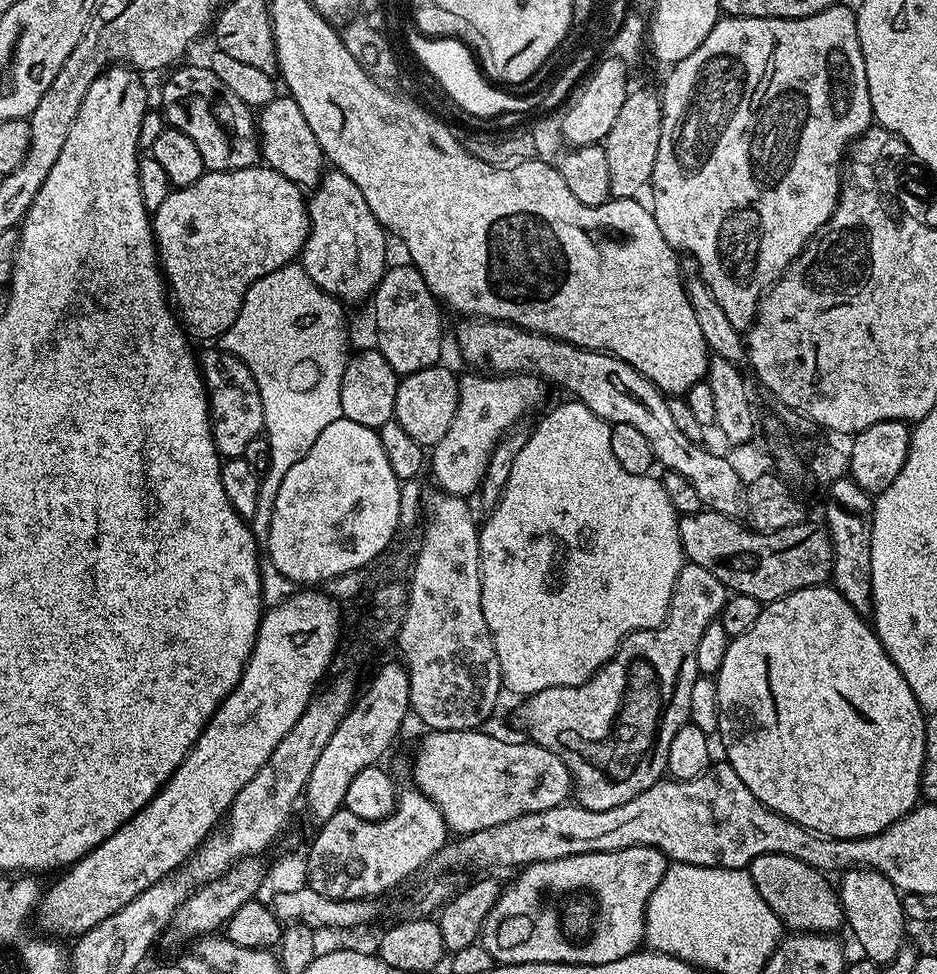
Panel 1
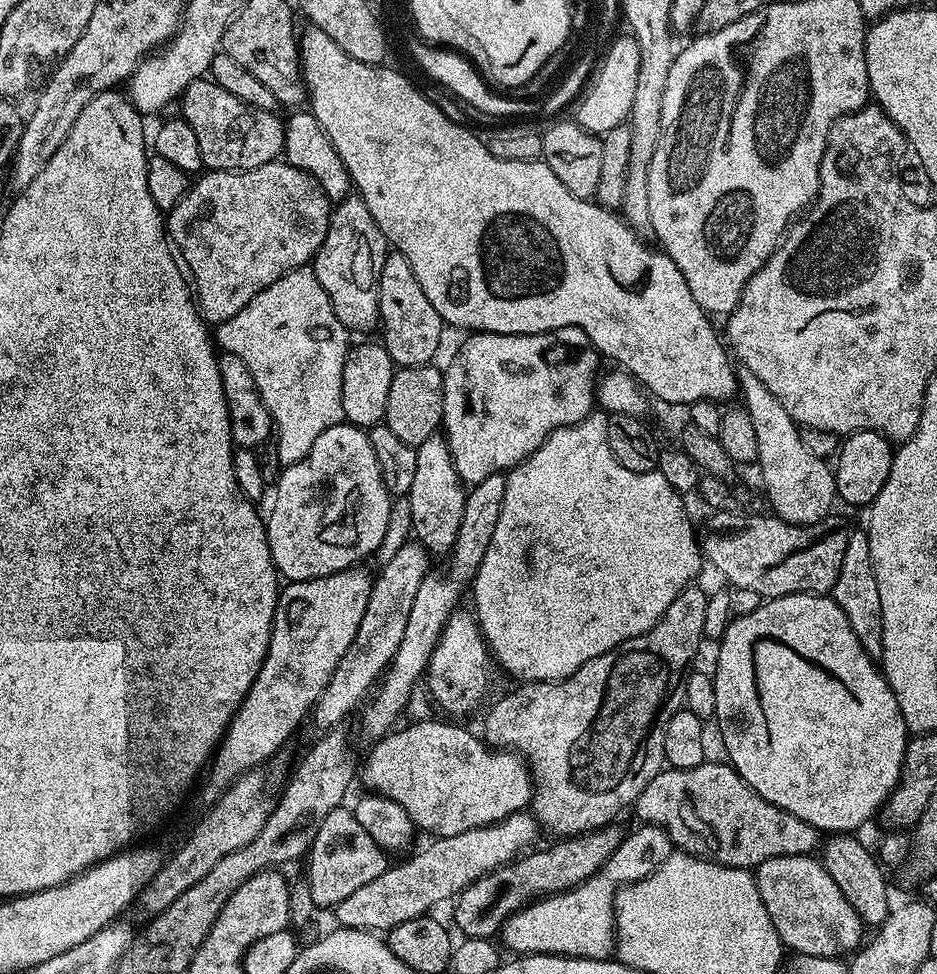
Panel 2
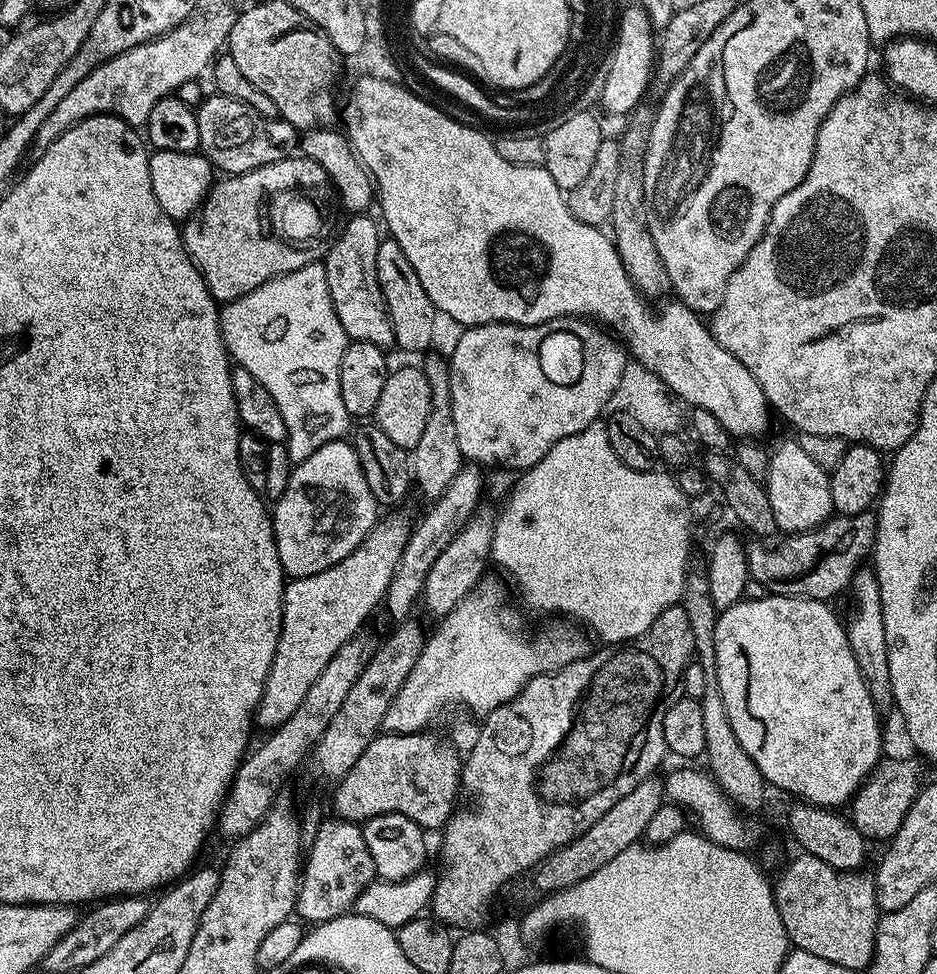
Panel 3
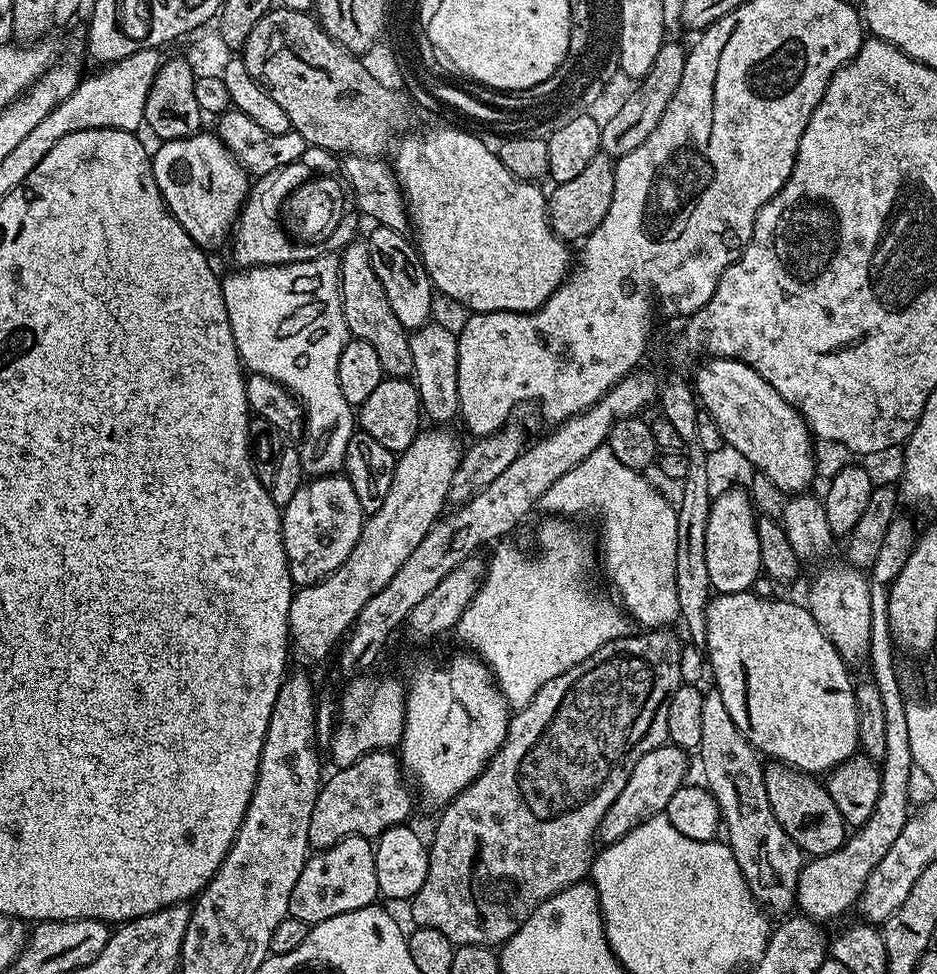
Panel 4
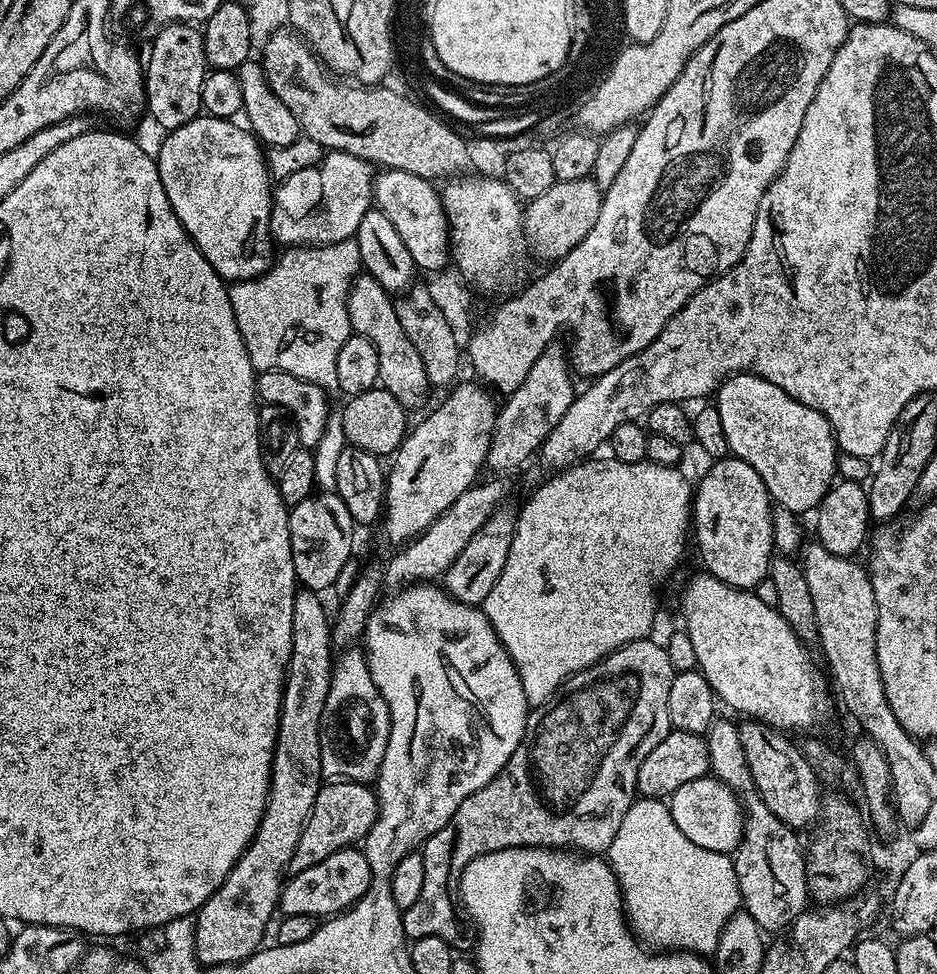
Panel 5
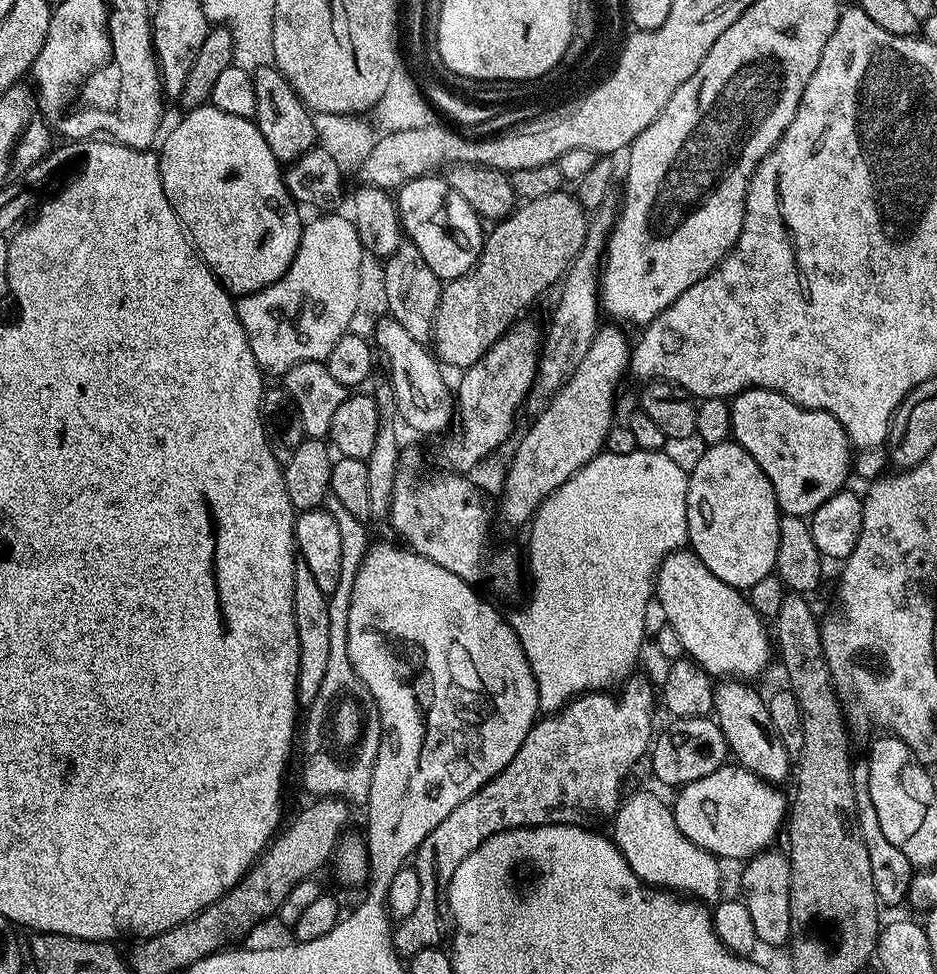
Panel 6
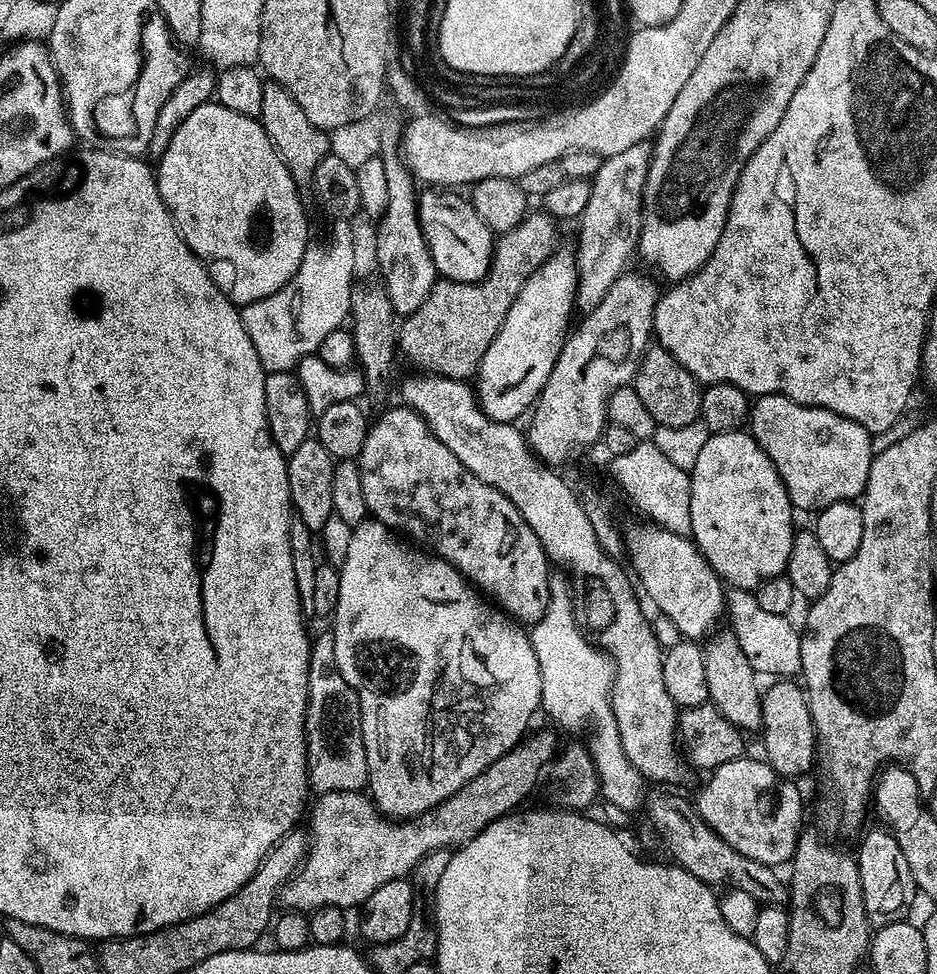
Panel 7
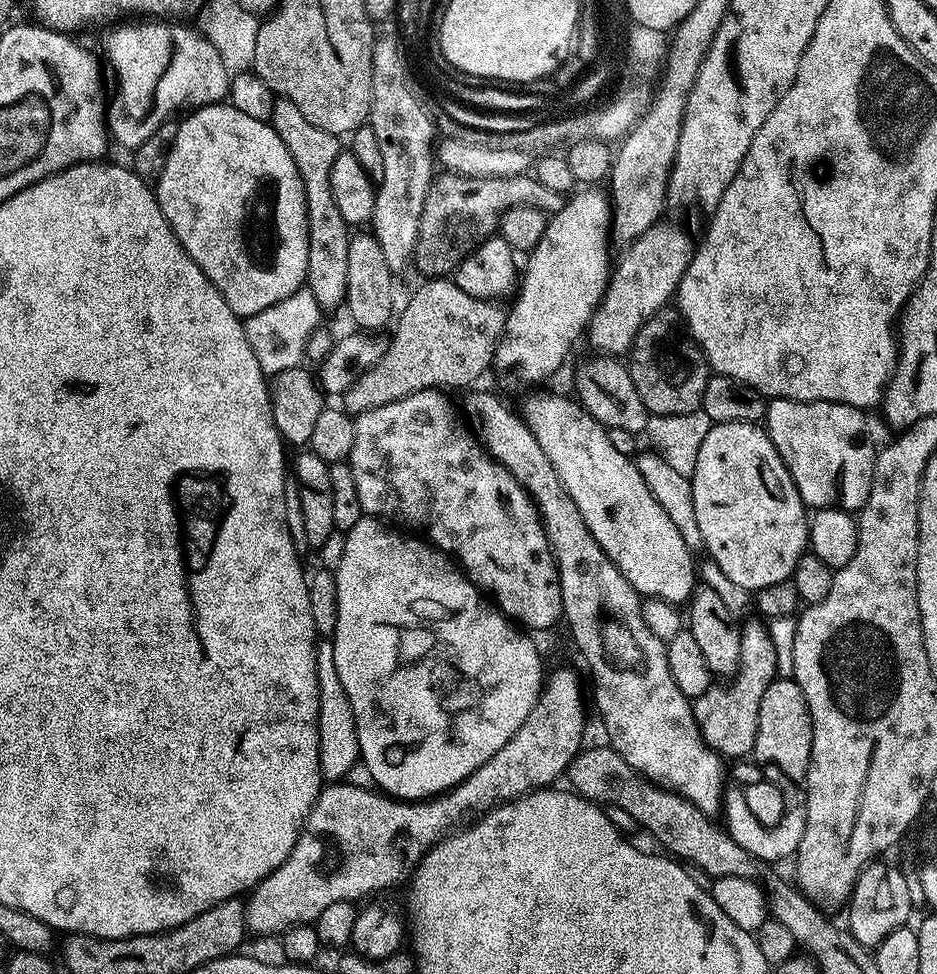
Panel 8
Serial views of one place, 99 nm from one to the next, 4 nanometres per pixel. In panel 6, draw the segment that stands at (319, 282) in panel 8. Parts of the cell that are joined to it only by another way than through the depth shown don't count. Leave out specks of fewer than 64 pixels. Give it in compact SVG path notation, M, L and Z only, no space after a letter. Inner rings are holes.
M261 63L255 71L252 72L252 89L254 90L254 119L262 138L266 138L266 146L270 146L270 154L280 161L281 165L287 166L293 160L297 160L303 152L310 151L317 147L317 138L312 121L313 113L298 98L298 94L286 82L286 78L271 63Z

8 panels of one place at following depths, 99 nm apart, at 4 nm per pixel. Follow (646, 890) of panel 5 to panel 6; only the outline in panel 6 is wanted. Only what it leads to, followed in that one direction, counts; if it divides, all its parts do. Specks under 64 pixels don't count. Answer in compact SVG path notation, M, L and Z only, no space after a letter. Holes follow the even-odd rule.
M640 790L621 803L613 817L614 826L613 841L623 857L626 858L630 870L645 884L661 890L671 890L676 894L687 894L700 902L715 901L721 895L720 892L720 864L712 853L705 851L696 844L690 842L680 830L674 819L671 805L664 802L656 793L650 790Z

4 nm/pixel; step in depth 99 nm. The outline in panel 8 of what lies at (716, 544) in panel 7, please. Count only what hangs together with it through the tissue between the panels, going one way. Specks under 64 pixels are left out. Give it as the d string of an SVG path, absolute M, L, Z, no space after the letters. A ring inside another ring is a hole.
M759 423L713 424L699 447L691 481L694 515L698 518L698 530L702 530L703 551L734 582L734 586L755 594L760 588L774 586L774 582L792 579L798 558L808 548L809 517L794 486L794 478L790 478L790 470L786 470L778 450L774 450L774 442L770 442L767 431Z

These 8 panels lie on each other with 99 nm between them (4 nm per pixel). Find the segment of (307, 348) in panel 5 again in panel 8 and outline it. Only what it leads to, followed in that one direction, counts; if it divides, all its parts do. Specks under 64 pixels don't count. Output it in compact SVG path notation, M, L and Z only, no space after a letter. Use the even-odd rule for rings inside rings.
M305 286L290 294L290 298L282 298L282 302L274 302L274 306L266 306L266 310L244 320L246 342L250 342L250 350L254 350L254 358L258 358L258 366L262 366L265 377L301 367L306 342L310 342L310 334L321 327L320 316L322 309L318 306L318 298L314 298L311 289Z

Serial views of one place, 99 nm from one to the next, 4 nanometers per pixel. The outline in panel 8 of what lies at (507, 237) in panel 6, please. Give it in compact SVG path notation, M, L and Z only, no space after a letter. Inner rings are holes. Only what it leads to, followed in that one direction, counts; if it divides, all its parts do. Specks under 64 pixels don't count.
M428 278L424 285L413 294L404 308L404 313L395 321L396 333L387 341L382 358L370 370L366 370L350 390L342 397L342 407L349 414L359 414L366 410L374 410L378 406L390 406L390 402L398 402L415 392L427 388L449 390L448 388L464 388L472 384L487 368L493 367L496 348L500 344L500 336L504 332L506 319L505 309L495 300L483 300L466 294L456 285L452 278Z

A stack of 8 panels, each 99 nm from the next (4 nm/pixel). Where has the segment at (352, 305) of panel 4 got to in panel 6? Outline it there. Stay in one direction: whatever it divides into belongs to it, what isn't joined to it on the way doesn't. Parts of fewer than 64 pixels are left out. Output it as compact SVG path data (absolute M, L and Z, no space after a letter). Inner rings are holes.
M390 315L381 317L377 323L374 344L388 363L386 380L392 385L399 419L404 419L416 432L447 433L454 420L454 392L444 385L441 361L429 349L428 353L421 341L410 338L410 333Z

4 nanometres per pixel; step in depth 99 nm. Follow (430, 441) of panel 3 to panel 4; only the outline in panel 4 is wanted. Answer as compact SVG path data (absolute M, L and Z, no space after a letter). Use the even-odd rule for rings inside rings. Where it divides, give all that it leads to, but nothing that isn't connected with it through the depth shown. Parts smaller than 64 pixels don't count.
M429 322L415 329L409 335L410 358L414 358L411 379L420 395L420 407L423 415L433 420L433 425L448 426L460 415L458 402L458 346L457 333L443 328L437 322Z

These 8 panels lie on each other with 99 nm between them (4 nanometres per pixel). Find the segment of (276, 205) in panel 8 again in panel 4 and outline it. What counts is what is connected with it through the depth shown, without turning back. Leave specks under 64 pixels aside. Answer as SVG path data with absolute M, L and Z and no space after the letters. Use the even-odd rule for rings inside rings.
M201 130L190 138L166 140L159 145L157 152L151 153L154 182L158 182L158 190L172 211L172 216L190 234L190 238L199 248L213 250L220 243L229 239L236 223L236 217L244 206L250 191L250 174L230 154L228 147L220 141L219 136L211 131Z

